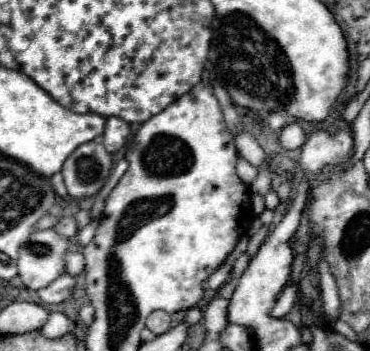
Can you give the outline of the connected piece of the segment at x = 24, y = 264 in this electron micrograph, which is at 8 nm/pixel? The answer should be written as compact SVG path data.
M55 229L35 231L31 235L31 239L37 239L37 241L33 241L27 247L19 249L17 269L19 269L19 277L21 277L23 285L27 289L35 289L37 291L41 287L47 287L49 283L53 283L65 271L65 255L69 251L69 239L63 239Z

